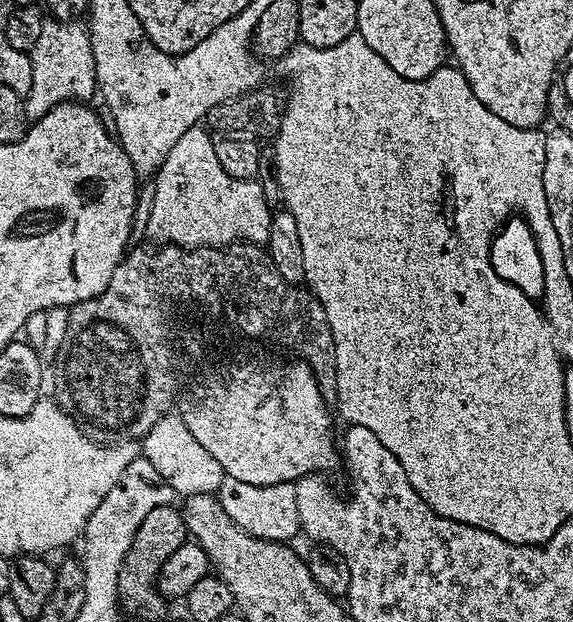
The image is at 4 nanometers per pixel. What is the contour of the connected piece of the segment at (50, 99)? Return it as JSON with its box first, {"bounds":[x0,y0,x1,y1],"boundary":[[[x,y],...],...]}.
{"bounds":[24,18,96,121],"boundary":[[[53,18],[43,19],[42,29],[40,30],[40,38],[36,38],[36,46],[28,54],[30,61],[32,62],[32,86],[29,92],[25,93],[24,103],[26,105],[26,115],[31,121],[39,120],[41,116],[46,114],[48,110],[52,110],[57,104],[65,104],[67,102],[86,102],[91,98],[90,95],[95,95],[96,81],[94,79],[94,51],[90,45],[90,30],[85,23],[80,24],[77,19],[72,20],[57,20]]]}

